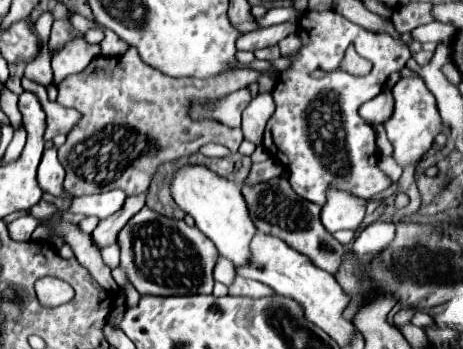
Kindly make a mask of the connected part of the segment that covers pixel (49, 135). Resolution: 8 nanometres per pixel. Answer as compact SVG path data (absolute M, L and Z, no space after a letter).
M22 79L22 87L26 91L32 91L38 95L40 103L42 103L42 109L46 113L46 130L44 134L44 140L50 141L56 137L56 135L66 135L72 131L74 125L78 125L78 121L82 119L82 113L76 111L76 109L70 109L70 107L64 107L60 105L58 101L50 101L48 95L46 95L46 87L40 85L40 83L34 83L30 79Z

